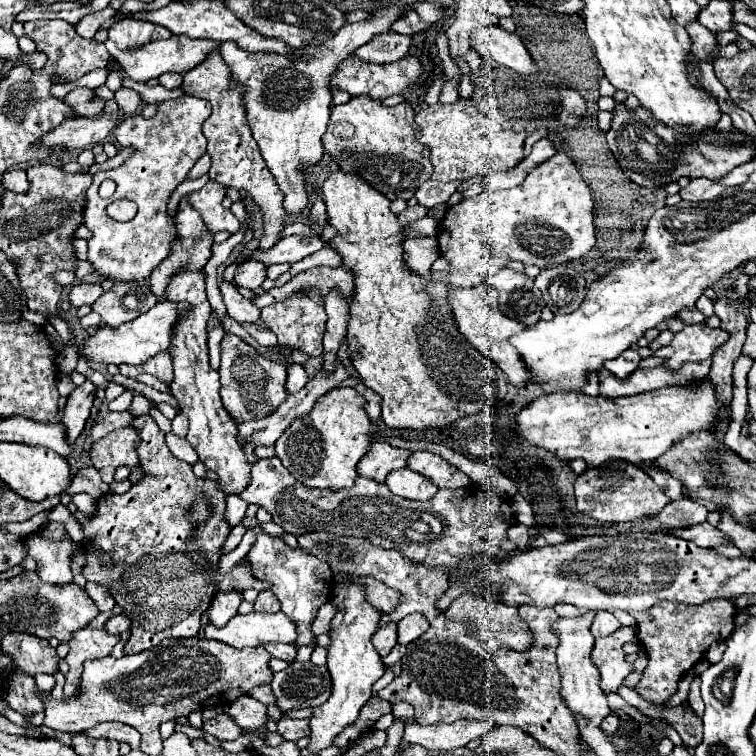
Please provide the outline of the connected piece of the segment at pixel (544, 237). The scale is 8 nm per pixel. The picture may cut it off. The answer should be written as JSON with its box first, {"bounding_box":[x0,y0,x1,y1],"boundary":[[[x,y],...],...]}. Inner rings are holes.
{"bounding_box":[437,151,597,287],"boundary":[[[559,151],[555,157],[529,171],[521,185],[505,191],[485,189],[477,197],[463,199],[461,203],[449,207],[439,223],[437,243],[439,255],[449,263],[449,269],[445,269],[449,285],[475,287],[481,285],[487,275],[503,269],[509,261],[521,261],[523,265],[537,265],[539,269],[547,269],[583,257],[597,241],[593,237],[593,227],[591,191],[575,163],[563,151]]]}

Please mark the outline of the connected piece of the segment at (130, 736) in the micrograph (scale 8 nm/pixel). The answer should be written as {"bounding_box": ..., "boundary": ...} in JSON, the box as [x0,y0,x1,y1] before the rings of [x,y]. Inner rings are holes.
{"bounding_box":[85,723,139,749],"boundary":[[[101,723],[85,731],[91,739],[113,739],[113,741],[125,741],[131,745],[131,749],[139,749],[139,733],[123,723]]]}

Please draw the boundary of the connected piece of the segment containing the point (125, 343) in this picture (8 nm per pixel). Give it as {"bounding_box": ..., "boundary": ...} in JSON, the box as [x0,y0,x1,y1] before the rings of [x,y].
{"bounding_box":[81,301,189,365],"boundary":[[[159,301],[153,309],[149,309],[147,313],[139,315],[137,319],[129,321],[129,323],[121,323],[119,327],[109,327],[109,325],[103,325],[95,335],[89,335],[85,341],[83,341],[83,349],[81,349],[81,355],[87,359],[87,361],[93,361],[93,363],[115,363],[115,365],[121,365],[121,363],[131,363],[131,365],[143,365],[149,357],[157,355],[159,351],[165,351],[171,347],[171,333],[173,333],[173,327],[177,323],[177,319],[189,309],[187,303],[171,303],[171,301]]]}

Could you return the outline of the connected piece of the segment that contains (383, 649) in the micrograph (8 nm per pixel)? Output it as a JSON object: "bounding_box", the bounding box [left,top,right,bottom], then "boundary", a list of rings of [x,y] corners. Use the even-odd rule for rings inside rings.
{"bounding_box":[371,623,397,657],"boundary":[[[389,623],[389,625],[381,627],[381,629],[377,629],[377,633],[373,635],[371,643],[377,649],[377,653],[381,657],[385,657],[395,647],[395,643],[397,643],[397,625]]]}

